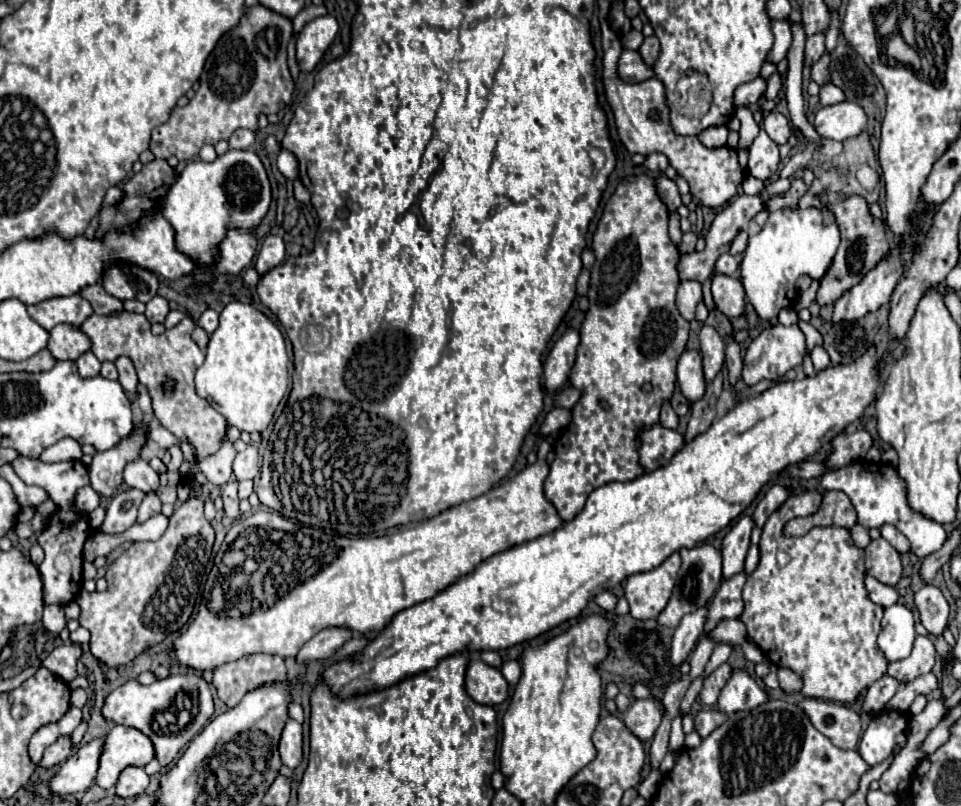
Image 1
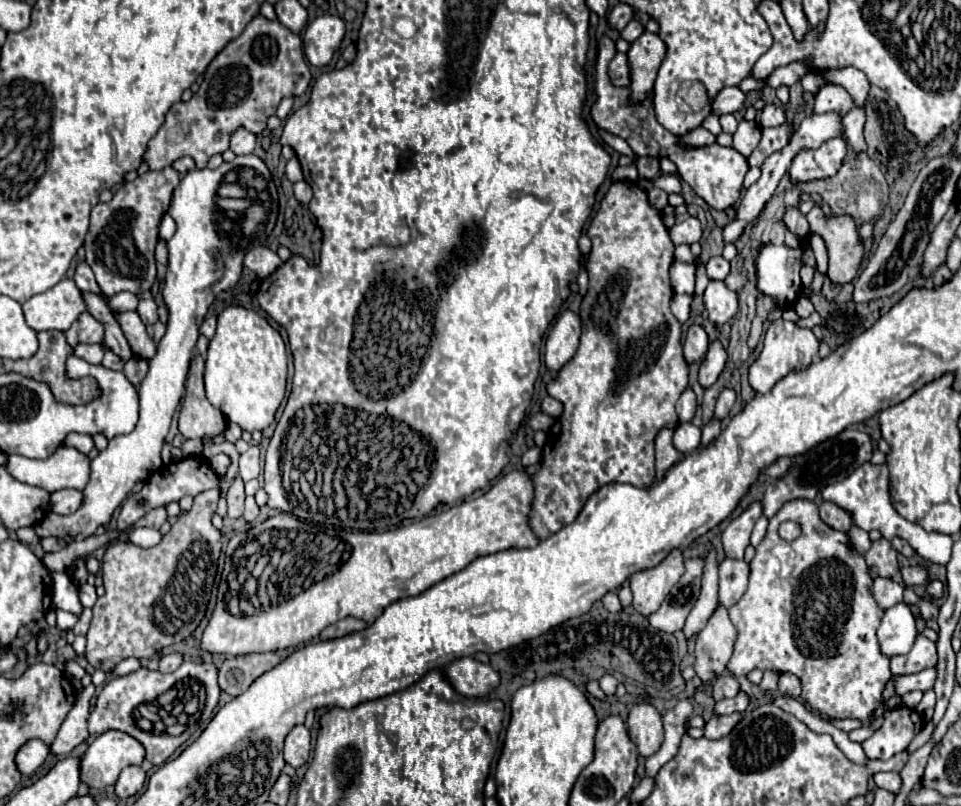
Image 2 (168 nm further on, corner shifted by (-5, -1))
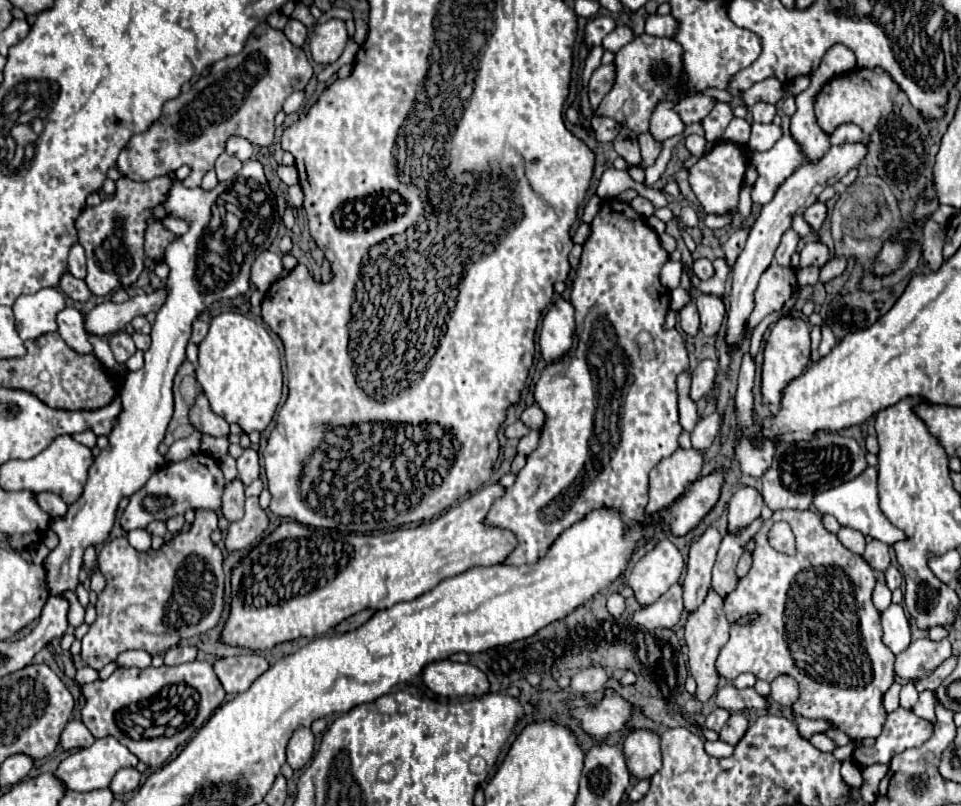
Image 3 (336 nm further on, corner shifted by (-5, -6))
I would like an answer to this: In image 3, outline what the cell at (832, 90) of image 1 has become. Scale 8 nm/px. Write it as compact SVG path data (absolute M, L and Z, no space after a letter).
M859 68L853 74L837 76L829 80L815 98L815 116L817 124L825 134L831 134L839 124L853 122L863 128L865 134L871 134L877 122L891 110L891 100L899 92L897 84L883 70L867 70Z

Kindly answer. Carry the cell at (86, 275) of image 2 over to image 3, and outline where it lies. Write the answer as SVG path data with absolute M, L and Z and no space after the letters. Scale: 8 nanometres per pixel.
M75 244L75 246L71 248L71 252L69 252L69 272L71 272L75 278L85 280L87 270L85 270L85 252L83 252L81 244Z

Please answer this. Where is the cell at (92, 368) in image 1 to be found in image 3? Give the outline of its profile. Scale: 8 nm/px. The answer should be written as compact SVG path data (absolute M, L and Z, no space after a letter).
M65 308L57 316L59 324L59 336L65 340L69 348L73 348L77 354L93 354L93 344L87 340L85 328L83 328L83 314L75 308Z

